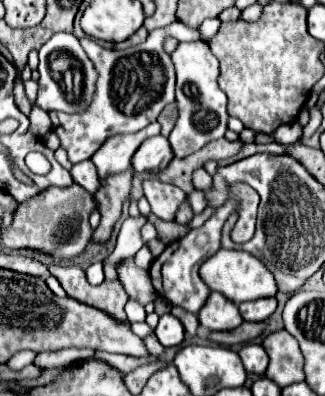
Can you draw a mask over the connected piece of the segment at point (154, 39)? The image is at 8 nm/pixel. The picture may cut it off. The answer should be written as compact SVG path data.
M174 22L170 26L152 30L146 42L126 48L126 50L108 50L90 38L80 40L82 48L86 50L88 58L94 62L96 72L98 72L94 98L90 106L86 108L86 112L80 112L80 114L52 112L50 114L52 130L58 134L60 144L68 152L68 160L72 164L92 158L92 154L104 144L108 136L136 132L152 124L162 112L162 108L174 102L176 72L174 72L172 58L164 52L164 42L168 36L182 42L182 40L198 40L200 32L180 22Z

